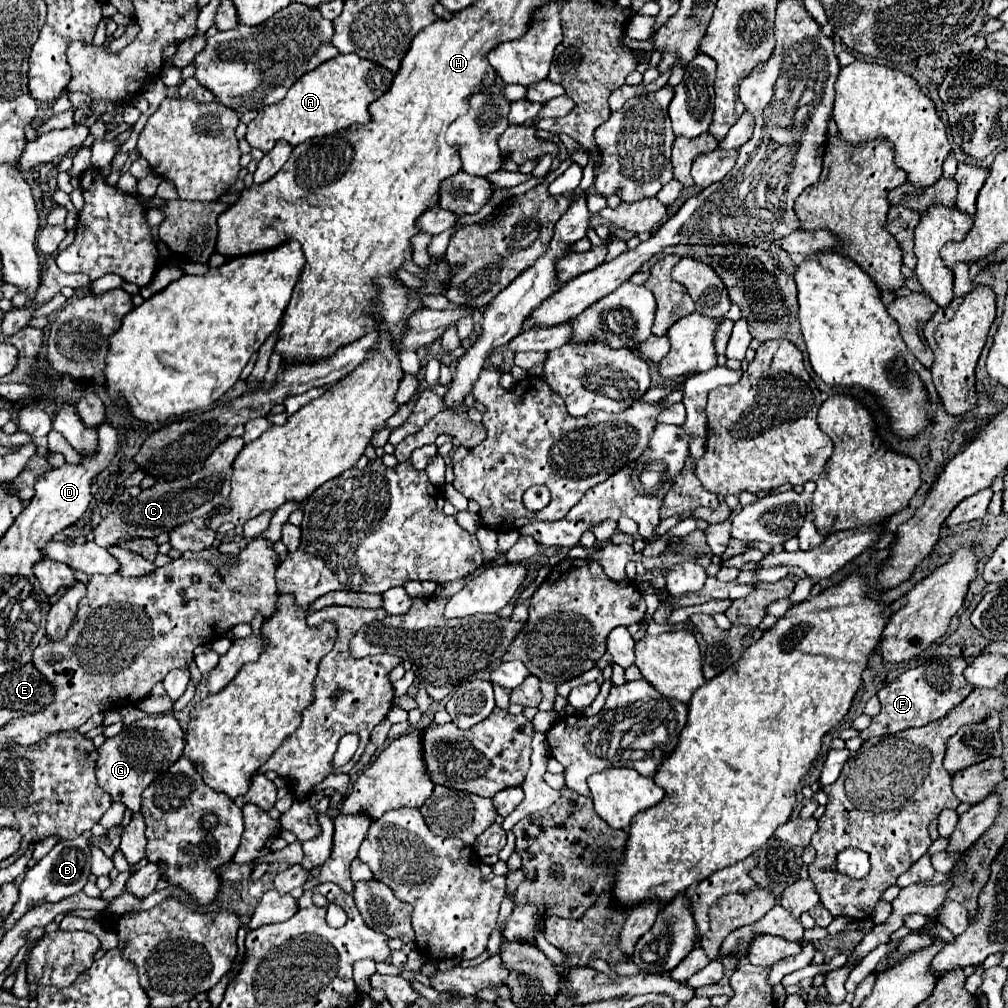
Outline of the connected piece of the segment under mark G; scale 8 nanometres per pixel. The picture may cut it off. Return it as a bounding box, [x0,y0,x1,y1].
[96,714,184,814]

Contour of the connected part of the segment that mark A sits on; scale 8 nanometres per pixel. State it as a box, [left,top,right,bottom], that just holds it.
[246,54,394,154]

